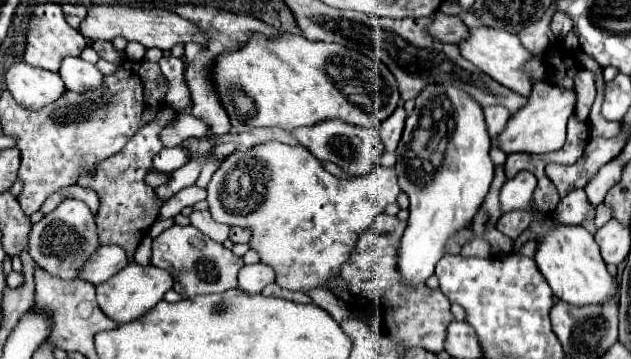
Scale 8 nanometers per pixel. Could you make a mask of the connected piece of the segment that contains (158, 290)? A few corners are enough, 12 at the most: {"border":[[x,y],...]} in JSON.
{"border":[[131,263],[97,285],[97,303],[123,323],[149,313],[171,287],[165,269]]}

